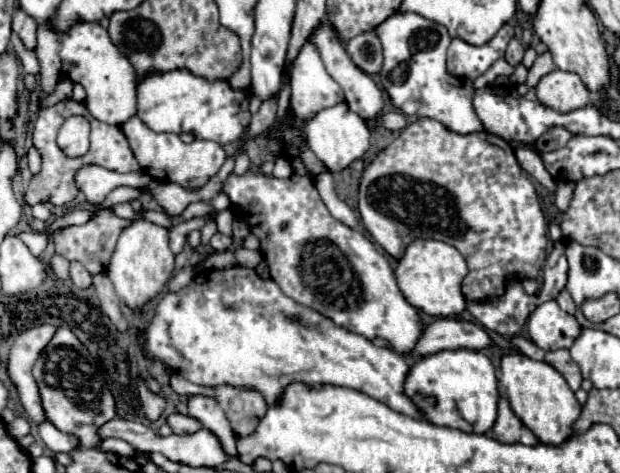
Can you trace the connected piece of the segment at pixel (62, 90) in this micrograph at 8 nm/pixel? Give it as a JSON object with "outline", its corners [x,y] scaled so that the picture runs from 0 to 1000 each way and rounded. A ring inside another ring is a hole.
{"outline":[[[103,165],[102,171],[95,171],[95,180],[92,180],[92,188],[89,188],[89,197],[85,197],[85,201],[79,201],[79,205],[69,205],[69,209],[66,209],[66,226],[85,222],[85,218],[102,214],[102,209],[111,209],[115,207],[116,197],[118,175],[115,175],[115,169]]]}

